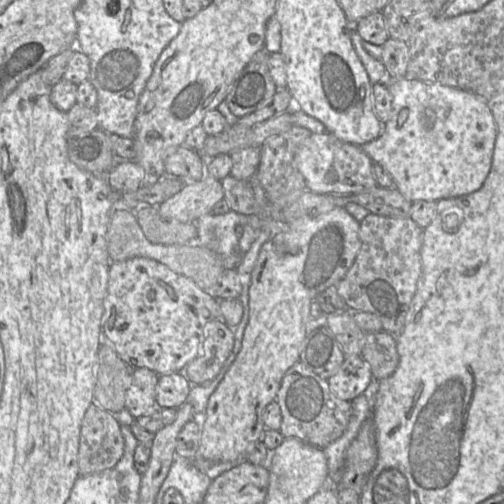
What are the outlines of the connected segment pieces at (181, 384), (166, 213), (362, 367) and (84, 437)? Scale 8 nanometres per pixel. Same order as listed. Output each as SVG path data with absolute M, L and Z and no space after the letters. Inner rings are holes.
M178 372L160 375L156 386L156 407L179 408L188 400L190 389L187 379Z
M205 175L184 187L157 206L164 219L195 223L201 216L211 213L215 204L224 198L221 181Z
M347 356L339 370L327 381L336 397L351 402L364 393L372 380L370 365L362 356Z
M91 402L81 423L78 451L79 475L113 468L124 453L124 437L118 420Z

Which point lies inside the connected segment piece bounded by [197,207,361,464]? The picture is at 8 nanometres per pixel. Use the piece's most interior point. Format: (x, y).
(295, 266)

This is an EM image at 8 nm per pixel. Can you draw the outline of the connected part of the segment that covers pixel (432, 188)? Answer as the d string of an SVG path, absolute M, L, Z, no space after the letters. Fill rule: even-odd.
M386 77L383 83L392 95L390 117L382 125L381 134L360 147L373 163L387 170L393 179L393 186L412 203L419 200L437 202L465 196L480 189L492 166L496 140L496 123L490 104L472 91L415 78ZM402 109L407 109L407 118L399 125L398 115Z

